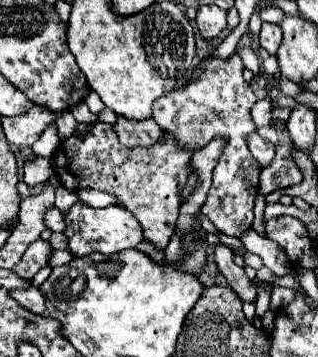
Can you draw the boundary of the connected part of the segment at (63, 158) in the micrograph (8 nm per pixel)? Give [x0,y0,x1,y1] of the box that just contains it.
[53,122,195,248]

